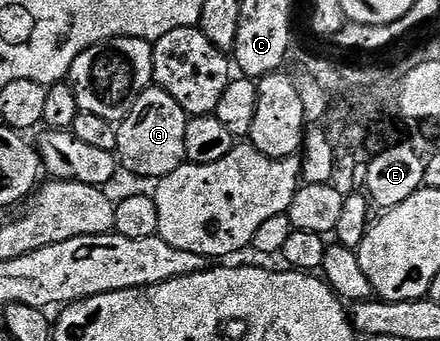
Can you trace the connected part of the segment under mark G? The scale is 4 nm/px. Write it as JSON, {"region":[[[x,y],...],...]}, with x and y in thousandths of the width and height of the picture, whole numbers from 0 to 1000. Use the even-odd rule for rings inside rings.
{"region":[[[355,249],[334,255],[300,308],[286,346],[266,364],[268,472],[280,504],[298,501],[323,525],[357,531],[414,487],[418,437],[418,378],[425,355],[423,323],[380,267]]]}

